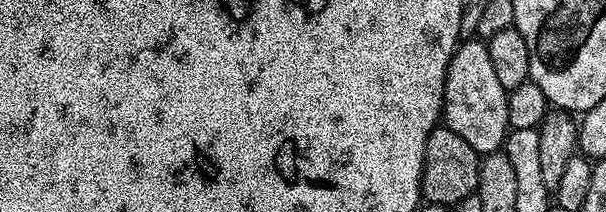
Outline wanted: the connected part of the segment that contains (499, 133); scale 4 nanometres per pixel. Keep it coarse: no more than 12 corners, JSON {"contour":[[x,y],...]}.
{"contour":[[463,40],[448,63],[445,128],[479,155],[510,129],[486,41]]}

